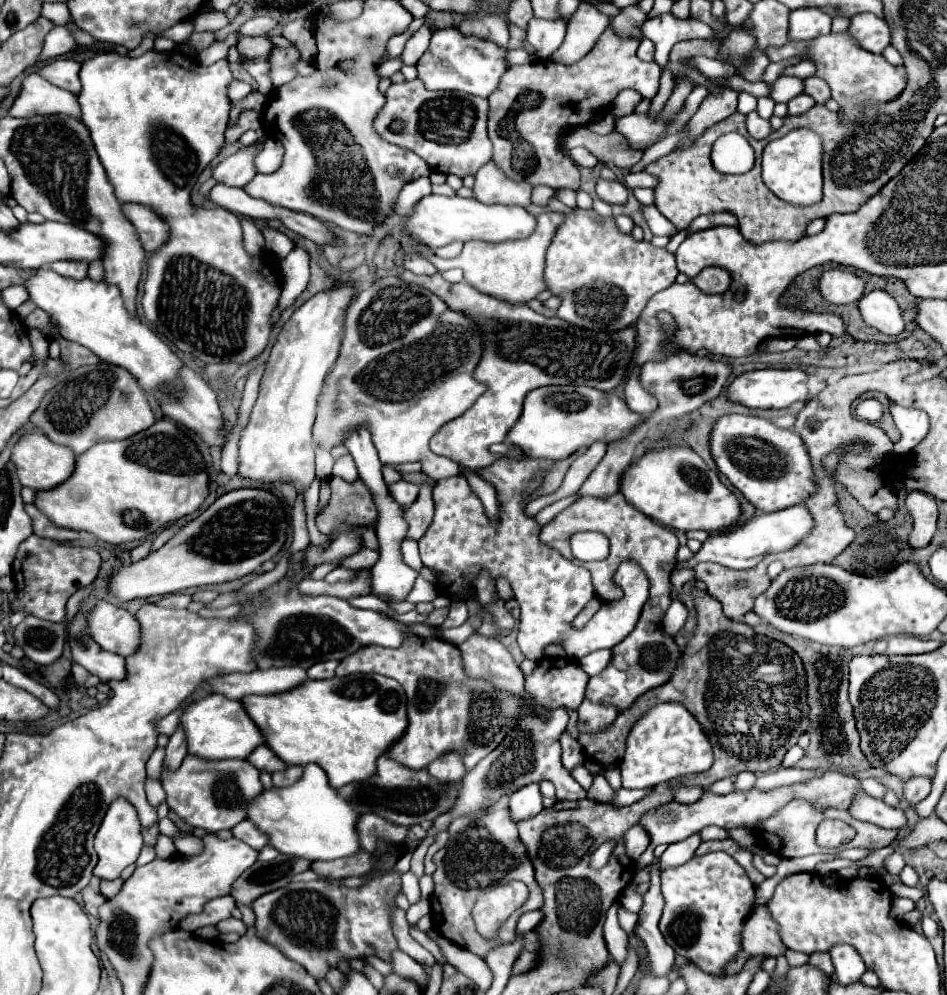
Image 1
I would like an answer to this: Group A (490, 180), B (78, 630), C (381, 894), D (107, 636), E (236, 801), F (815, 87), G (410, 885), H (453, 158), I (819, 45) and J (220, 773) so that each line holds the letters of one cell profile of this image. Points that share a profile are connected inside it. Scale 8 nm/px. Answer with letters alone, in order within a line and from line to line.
A
B
C
D
E J
F
G
H
I

